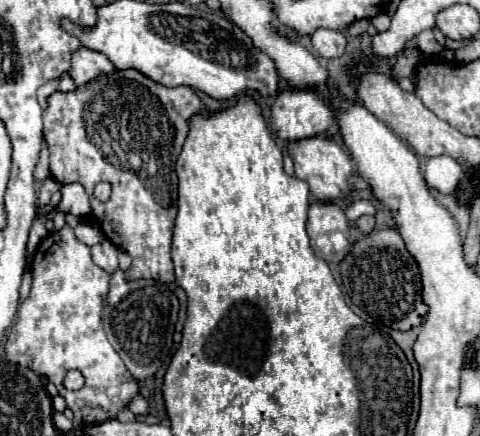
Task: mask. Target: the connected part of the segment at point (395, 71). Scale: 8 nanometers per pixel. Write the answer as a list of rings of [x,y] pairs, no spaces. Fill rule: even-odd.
[[[406,48],[396,56],[396,64],[392,66],[392,76],[394,80],[402,78],[402,76],[412,76],[416,72],[416,64],[418,64],[418,56],[420,50],[418,48]]]

